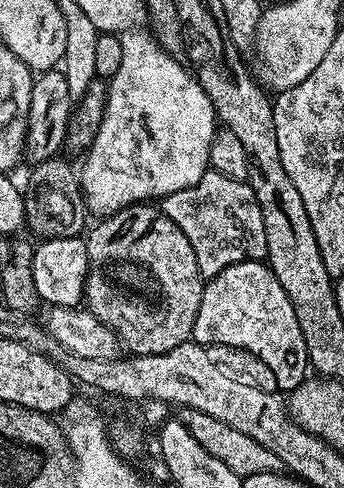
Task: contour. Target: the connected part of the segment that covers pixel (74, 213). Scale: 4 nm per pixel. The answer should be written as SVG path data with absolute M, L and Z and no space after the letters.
M63 158L37 161L33 165L30 185L24 188L26 201L26 228L34 231L38 238L55 240L66 236L82 236L88 213L86 199L82 196L79 173Z

